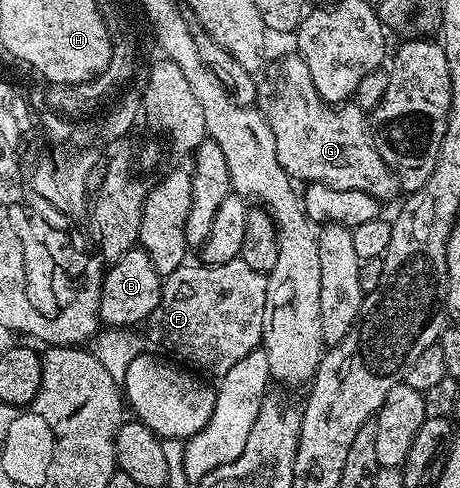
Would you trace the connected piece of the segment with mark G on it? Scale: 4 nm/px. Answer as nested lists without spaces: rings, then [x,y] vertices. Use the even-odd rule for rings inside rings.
[[[293,56],[282,57],[270,70],[265,70],[266,78],[261,78],[256,102],[272,131],[280,167],[291,178],[299,177],[305,183],[325,185],[328,189],[362,189],[379,199],[400,193],[394,174],[380,159],[380,151],[376,151],[363,114],[361,117],[349,113],[346,107],[328,107],[312,83],[302,56]]]

